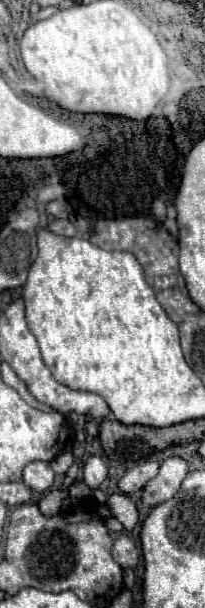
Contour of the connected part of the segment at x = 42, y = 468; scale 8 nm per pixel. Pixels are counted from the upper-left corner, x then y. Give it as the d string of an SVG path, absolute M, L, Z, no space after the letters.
M32 461L32 463L28 463L28 465L24 467L22 477L24 477L24 483L26 483L32 491L44 493L44 491L50 491L50 489L52 489L56 473L52 471L50 463L46 463L46 461Z

